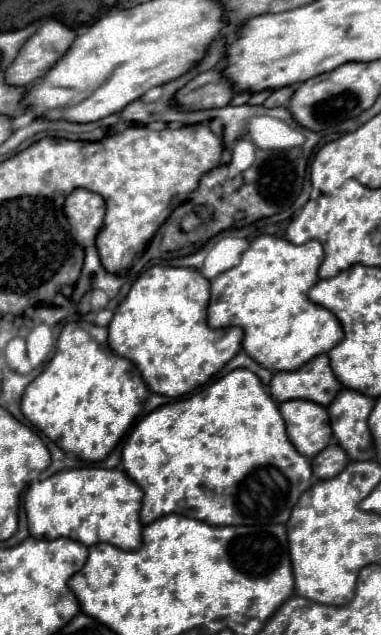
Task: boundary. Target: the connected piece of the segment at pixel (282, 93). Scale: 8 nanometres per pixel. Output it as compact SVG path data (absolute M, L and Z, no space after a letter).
M286 86L286 88L278 88L278 90L274 90L274 92L264 100L264 106L268 106L268 108L288 106L288 100L290 100L292 92L294 92L294 88L290 88L290 86Z

